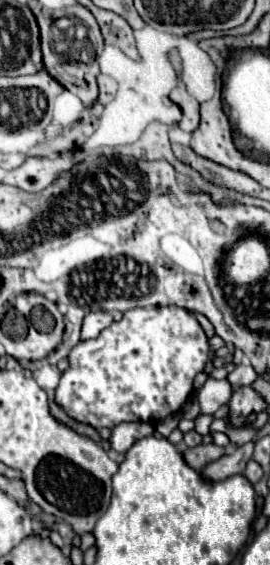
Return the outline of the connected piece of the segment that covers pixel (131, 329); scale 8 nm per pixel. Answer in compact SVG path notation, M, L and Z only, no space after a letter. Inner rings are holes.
M155 307L155 309L129 309L121 321L113 323L111 327L107 327L97 339L91 339L91 341L81 341L77 347L73 347L71 355L69 355L69 369L63 373L61 377L61 383L57 387L57 393L55 393L55 401L59 405L63 405L67 409L67 413L77 419L77 421L83 421L83 423L89 423L93 427L117 427L119 423L123 421L143 421L143 423L159 423L163 417L167 415L173 415L177 411L181 411L183 403L189 399L191 391L193 391L193 379L197 373L201 373L205 369L205 363L207 363L207 337L201 329L201 325L197 323L195 315L187 309L181 309L181 307Z

